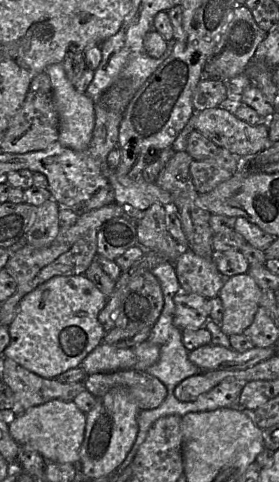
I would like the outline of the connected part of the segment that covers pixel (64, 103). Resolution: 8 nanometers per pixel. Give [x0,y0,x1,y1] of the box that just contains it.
[44,63,95,151]

